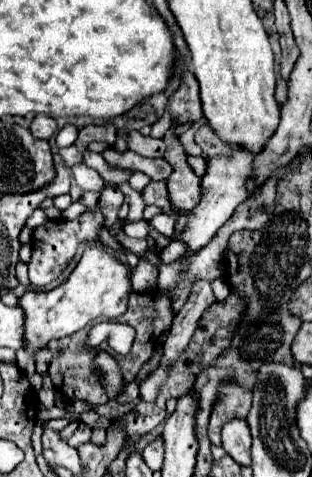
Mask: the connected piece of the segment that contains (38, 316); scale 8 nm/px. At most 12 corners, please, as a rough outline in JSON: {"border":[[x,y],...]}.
{"border":[[87,246],[71,276],[25,292],[25,344],[45,348],[127,310],[129,268]]}

